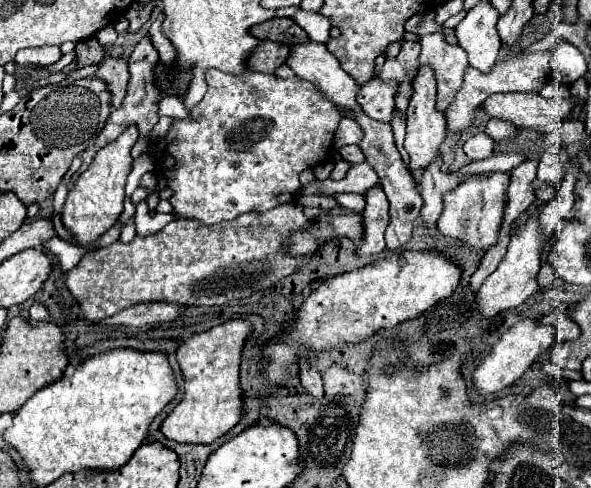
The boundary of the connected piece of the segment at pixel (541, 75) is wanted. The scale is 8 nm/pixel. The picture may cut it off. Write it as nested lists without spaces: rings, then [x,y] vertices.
[[[513,48],[503,60],[495,62],[491,72],[487,72],[487,74],[469,66],[463,76],[463,86],[459,88],[455,100],[451,102],[451,106],[445,112],[447,128],[451,132],[467,130],[475,118],[473,112],[489,94],[495,94],[495,92],[539,92],[551,80],[551,74],[553,74],[553,68],[551,68],[551,52],[549,50],[529,52],[523,48]]]

